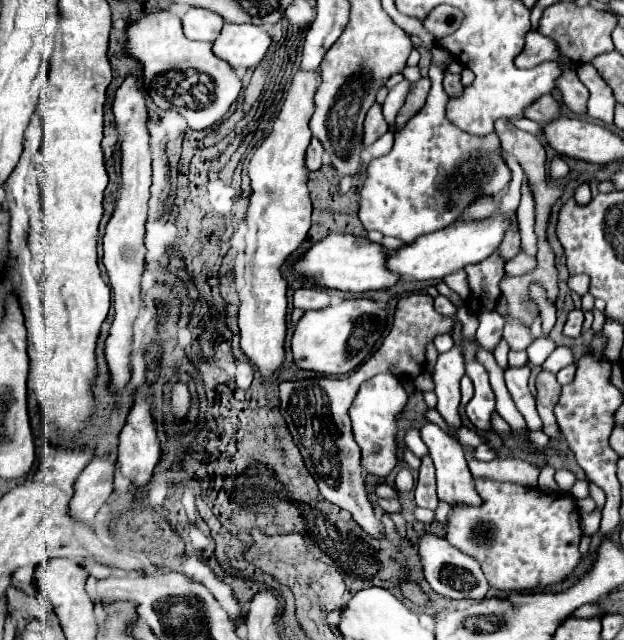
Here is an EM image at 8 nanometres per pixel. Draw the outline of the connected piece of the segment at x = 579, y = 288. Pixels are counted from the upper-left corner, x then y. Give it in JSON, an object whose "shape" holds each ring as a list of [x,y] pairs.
{"shape":[[[585,274],[570,276],[567,283],[570,290],[583,296],[589,291],[590,278]]]}

